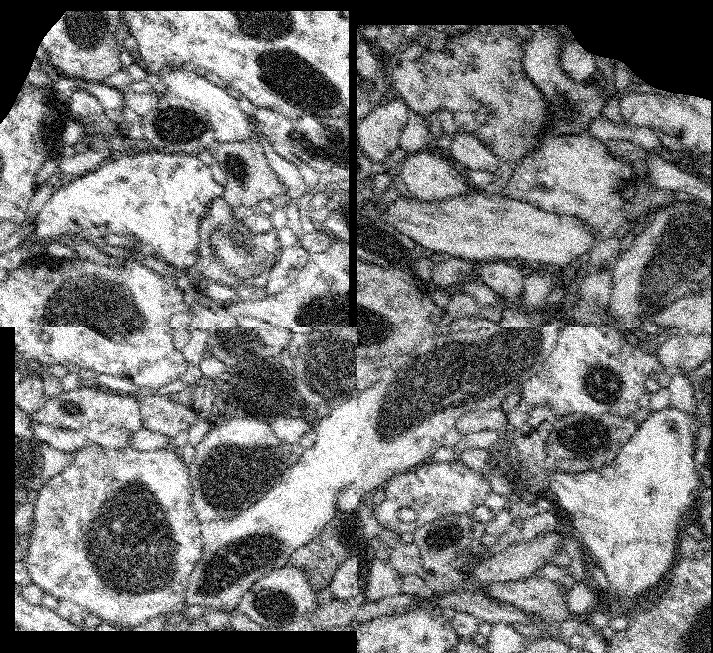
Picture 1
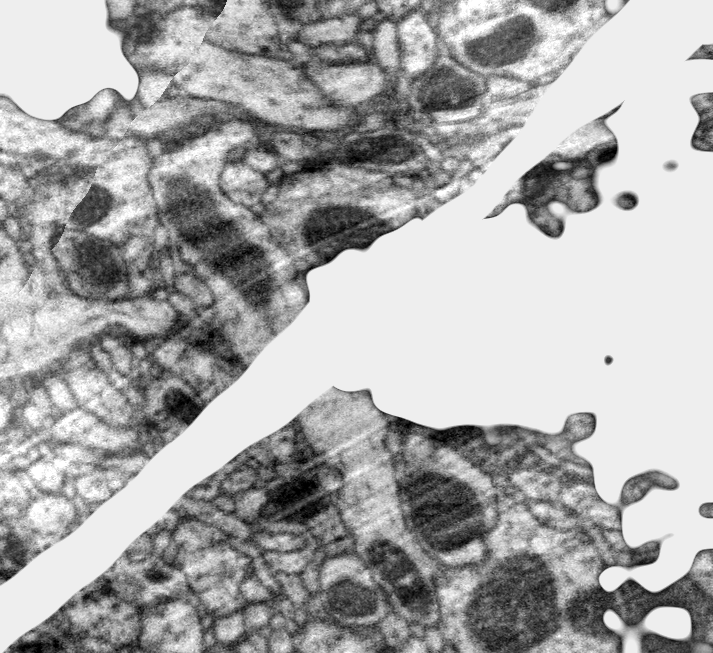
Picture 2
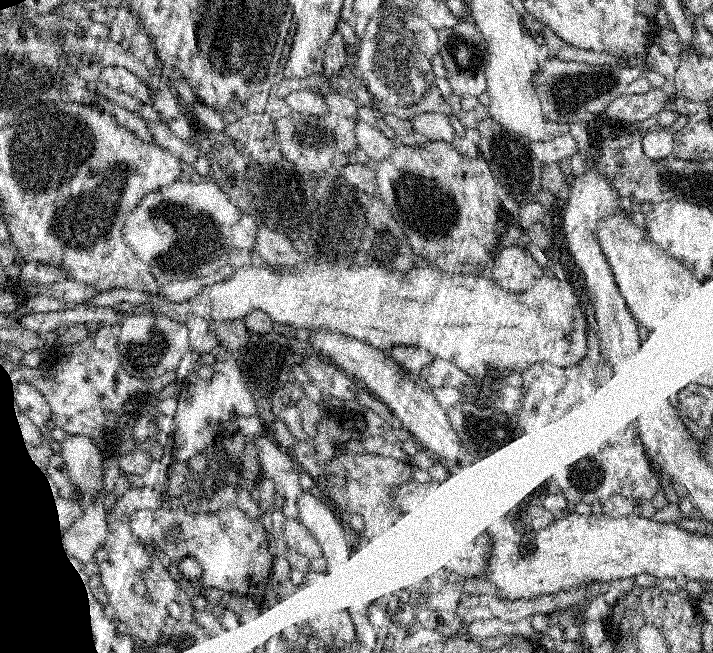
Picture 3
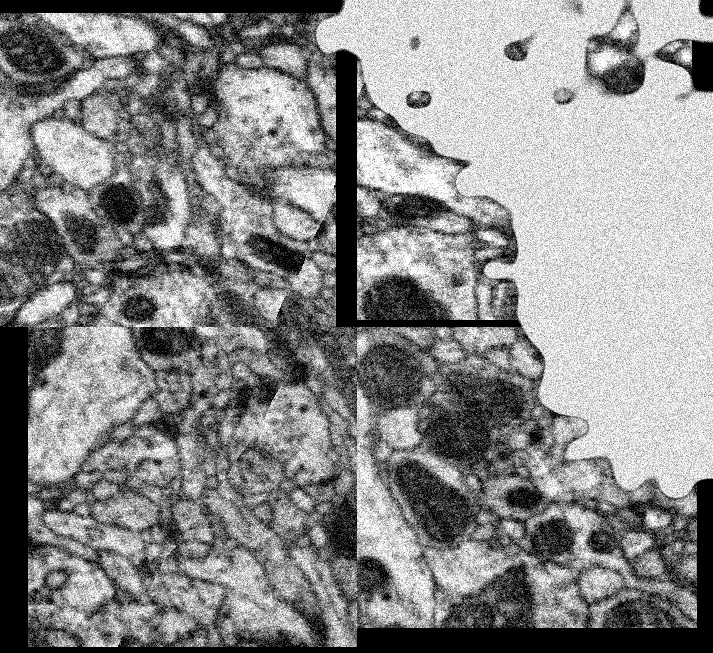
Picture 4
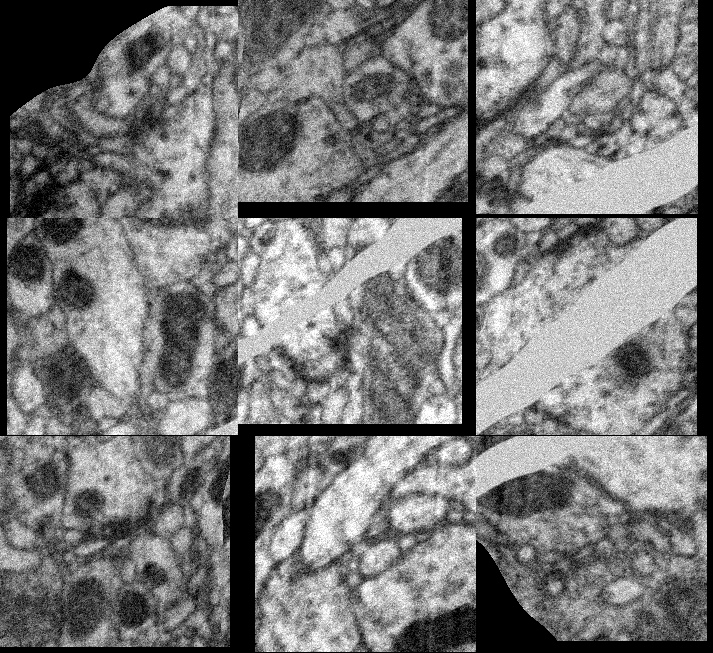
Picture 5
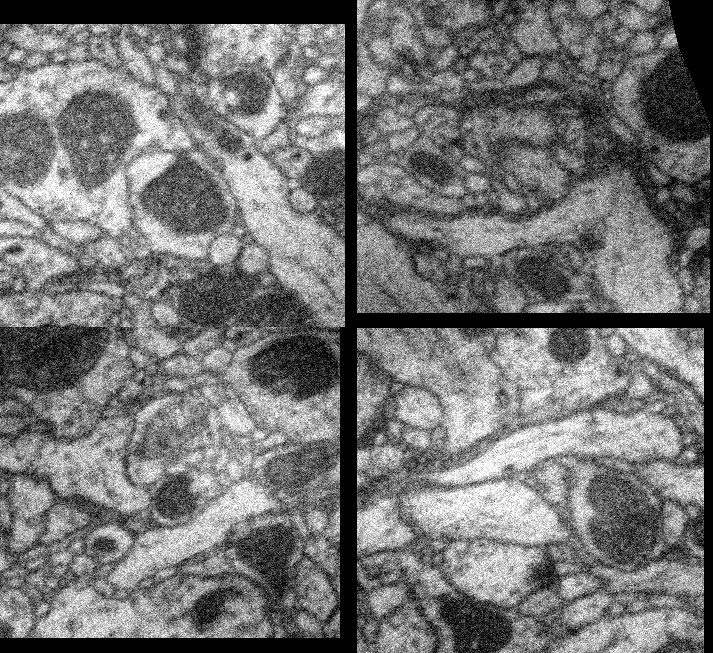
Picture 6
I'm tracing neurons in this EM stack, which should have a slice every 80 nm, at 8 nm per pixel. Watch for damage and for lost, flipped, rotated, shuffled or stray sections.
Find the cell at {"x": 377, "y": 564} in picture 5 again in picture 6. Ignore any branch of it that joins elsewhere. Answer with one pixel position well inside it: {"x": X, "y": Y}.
{"x": 383, "y": 601}

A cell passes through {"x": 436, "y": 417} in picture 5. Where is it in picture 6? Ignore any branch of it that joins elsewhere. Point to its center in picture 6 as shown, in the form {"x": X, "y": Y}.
{"x": 416, "y": 408}

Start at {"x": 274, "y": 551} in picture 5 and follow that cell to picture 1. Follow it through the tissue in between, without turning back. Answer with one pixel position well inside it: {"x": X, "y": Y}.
{"x": 401, "y": 421}

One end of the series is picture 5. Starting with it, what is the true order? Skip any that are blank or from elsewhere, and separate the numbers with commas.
5, 4, 1, 2, 6, 3

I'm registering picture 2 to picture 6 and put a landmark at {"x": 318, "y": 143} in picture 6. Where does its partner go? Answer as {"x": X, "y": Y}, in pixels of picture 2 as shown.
{"x": 299, "y": 527}

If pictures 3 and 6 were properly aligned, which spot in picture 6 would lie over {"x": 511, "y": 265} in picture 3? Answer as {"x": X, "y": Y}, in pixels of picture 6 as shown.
{"x": 409, "y": 410}

